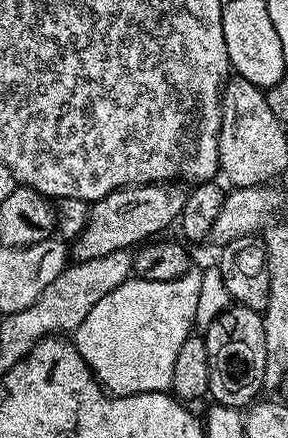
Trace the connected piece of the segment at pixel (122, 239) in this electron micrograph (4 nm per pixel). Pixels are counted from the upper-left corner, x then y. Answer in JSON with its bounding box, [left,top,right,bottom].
[71,183,187,261]

